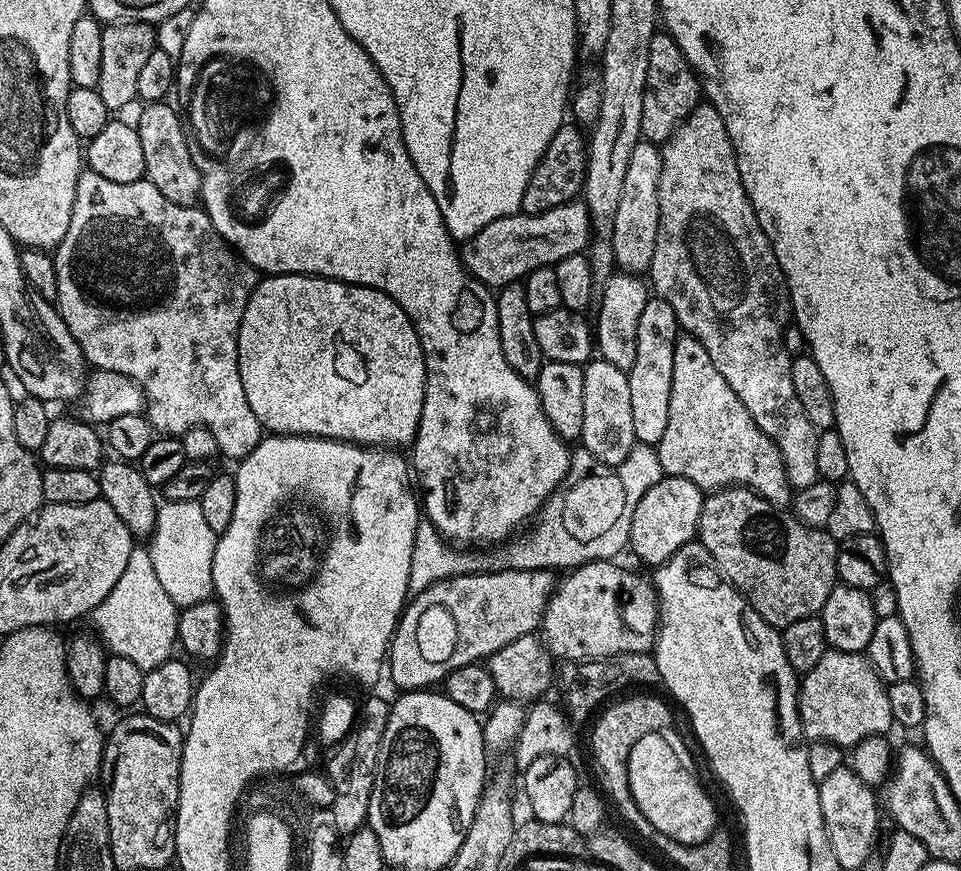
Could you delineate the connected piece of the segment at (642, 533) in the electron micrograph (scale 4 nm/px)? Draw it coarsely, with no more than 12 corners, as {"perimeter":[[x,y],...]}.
{"perimeter":[[664,475],[642,494],[628,535],[665,564],[697,535],[705,493]]}

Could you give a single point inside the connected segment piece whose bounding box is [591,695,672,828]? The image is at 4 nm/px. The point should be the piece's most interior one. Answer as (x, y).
(616, 730)

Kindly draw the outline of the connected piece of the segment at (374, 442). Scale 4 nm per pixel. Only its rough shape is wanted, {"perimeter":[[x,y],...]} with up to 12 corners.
{"perimeter":[[268,274],[238,374],[261,429],[411,445],[424,351],[377,288]]}

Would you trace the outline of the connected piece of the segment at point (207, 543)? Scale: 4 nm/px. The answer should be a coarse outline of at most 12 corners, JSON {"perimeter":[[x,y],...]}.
{"perimeter":[[164,500],[147,545],[180,608],[214,596],[200,501]]}

